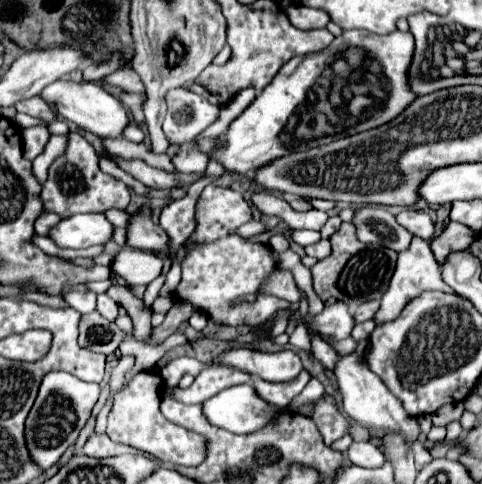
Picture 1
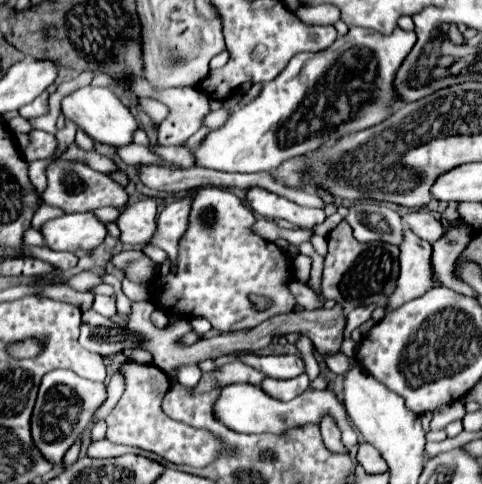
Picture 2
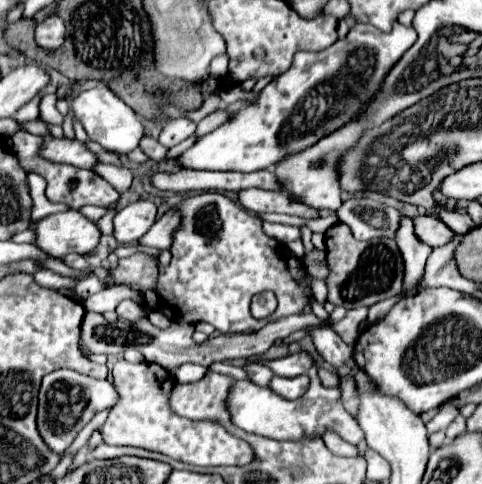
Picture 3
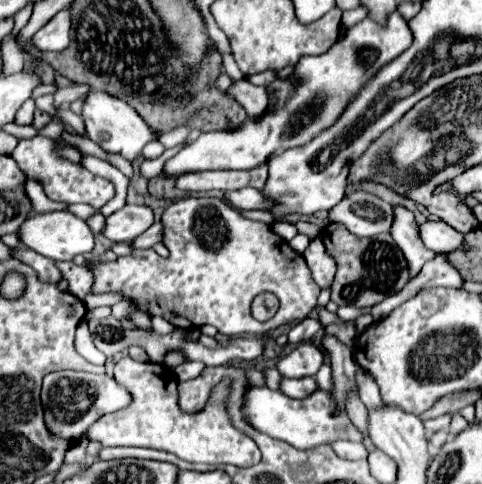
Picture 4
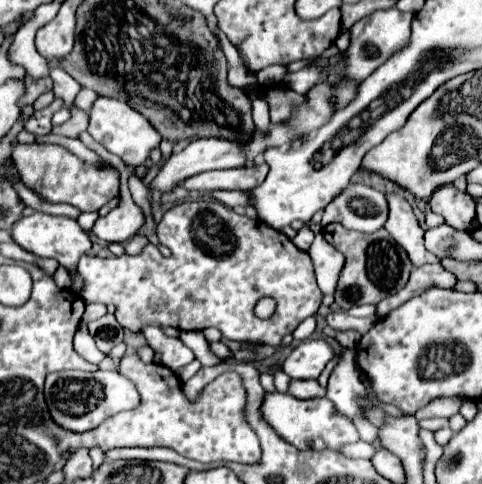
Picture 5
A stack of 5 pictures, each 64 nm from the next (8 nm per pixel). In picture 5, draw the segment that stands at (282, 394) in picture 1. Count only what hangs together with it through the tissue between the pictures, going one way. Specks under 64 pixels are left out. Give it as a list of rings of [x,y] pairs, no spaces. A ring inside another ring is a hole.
[[[292,380],[288,394],[300,398],[300,400],[308,400],[308,398],[316,398],[316,396],[324,396],[326,390],[316,382],[316,380]]]

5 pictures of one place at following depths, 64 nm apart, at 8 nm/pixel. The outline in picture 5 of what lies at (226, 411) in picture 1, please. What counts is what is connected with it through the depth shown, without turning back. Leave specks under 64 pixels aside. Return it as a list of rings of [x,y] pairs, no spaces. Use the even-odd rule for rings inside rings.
[[[266,392],[260,404],[262,420],[286,442],[292,442],[298,450],[322,450],[332,448],[338,450],[342,444],[358,442],[358,432],[348,416],[336,414],[334,404],[328,398],[312,398],[312,400],[298,400],[290,394],[280,392]]]

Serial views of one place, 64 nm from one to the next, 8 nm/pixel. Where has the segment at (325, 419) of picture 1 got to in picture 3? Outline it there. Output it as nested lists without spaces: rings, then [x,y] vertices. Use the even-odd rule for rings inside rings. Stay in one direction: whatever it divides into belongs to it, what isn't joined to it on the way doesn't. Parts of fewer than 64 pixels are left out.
[[[328,428],[328,432],[324,432],[322,440],[324,440],[326,448],[332,450],[332,454],[336,454],[336,456],[354,456],[354,448],[352,448],[350,444],[346,444],[346,442],[344,442],[336,432],[332,432],[330,428]]]

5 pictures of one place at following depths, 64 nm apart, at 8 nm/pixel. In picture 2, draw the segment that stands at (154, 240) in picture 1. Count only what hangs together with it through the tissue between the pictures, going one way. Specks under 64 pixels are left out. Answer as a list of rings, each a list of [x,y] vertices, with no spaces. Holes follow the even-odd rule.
[[[144,198],[132,206],[126,206],[120,214],[118,228],[122,232],[122,244],[136,248],[150,244],[156,234],[156,200]]]

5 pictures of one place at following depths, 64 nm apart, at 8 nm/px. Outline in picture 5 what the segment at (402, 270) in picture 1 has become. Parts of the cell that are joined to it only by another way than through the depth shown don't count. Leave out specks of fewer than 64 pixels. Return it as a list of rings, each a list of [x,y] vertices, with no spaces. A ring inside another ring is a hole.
[[[392,194],[388,196],[388,206],[390,206],[390,218],[384,228],[408,252],[408,258],[412,260],[414,268],[424,266],[428,262],[436,262],[438,258],[424,248],[424,242],[422,242],[424,230],[418,226],[418,220],[410,204],[402,196]]]

